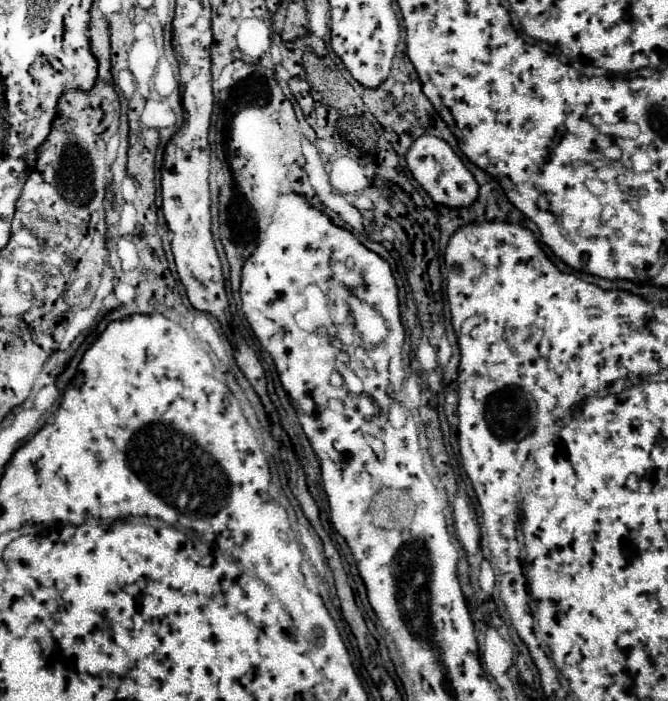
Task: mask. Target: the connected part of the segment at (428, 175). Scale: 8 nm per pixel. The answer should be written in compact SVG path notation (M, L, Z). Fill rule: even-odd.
M433 135L421 137L411 145L405 159L407 159L407 167L409 167L411 175L415 177L415 181L429 193L429 197L435 203L459 209L459 207L469 207L477 199L479 185L477 185L475 177L463 165L461 157L447 145L447 141L437 139Z

